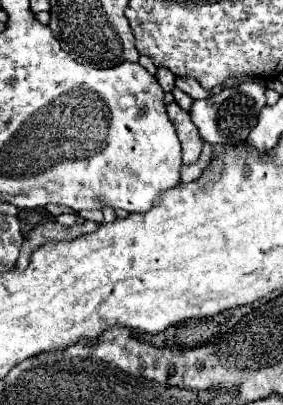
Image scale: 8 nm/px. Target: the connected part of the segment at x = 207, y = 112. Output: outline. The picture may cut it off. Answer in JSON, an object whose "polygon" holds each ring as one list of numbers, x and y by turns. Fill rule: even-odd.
{"polygon":[[243,82,233,88,225,88,221,94,205,100,195,100,189,114,193,124,199,130,201,140,211,146,239,146,247,132,251,132,251,124,255,124,255,116,265,106,265,86,259,82]]}

